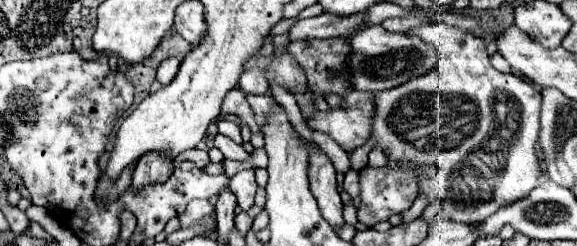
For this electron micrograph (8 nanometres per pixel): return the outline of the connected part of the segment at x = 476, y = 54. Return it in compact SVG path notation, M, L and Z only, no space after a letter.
M428 22L414 26L404 34L432 44L438 54L438 64L426 74L410 78L396 88L372 94L374 148L382 150L390 168L418 170L422 166L434 168L436 164L436 174L430 172L416 178L418 194L424 194L430 204L440 200L442 212L454 222L482 222L502 206L526 198L538 186L542 176L542 160L536 156L542 94L522 78L498 72L486 52L486 40L472 32L462 32L442 22Z

